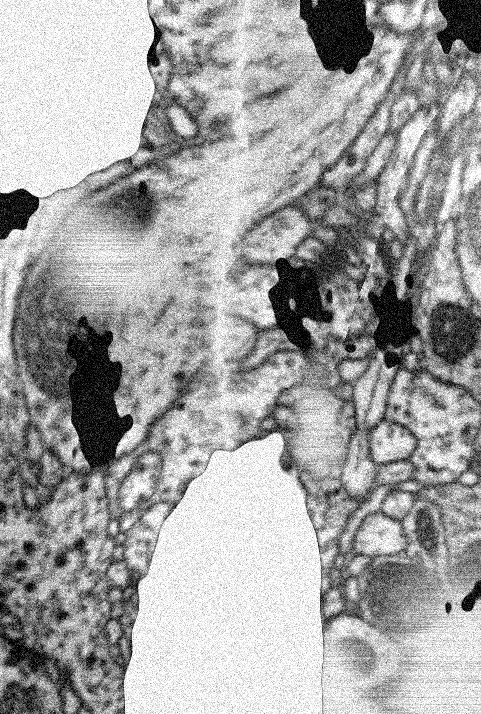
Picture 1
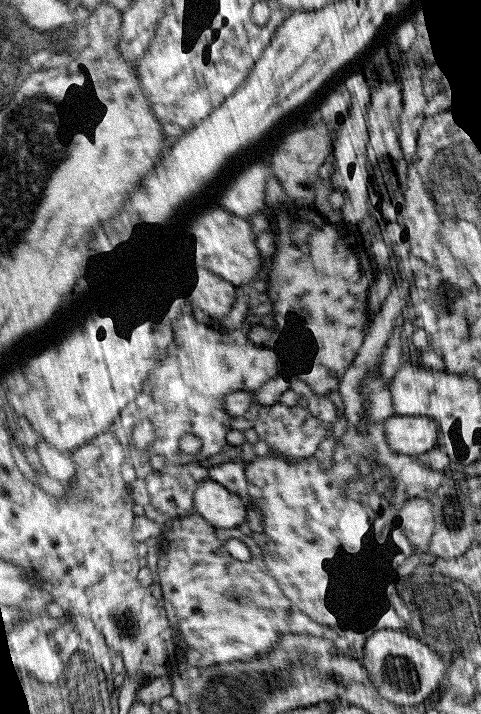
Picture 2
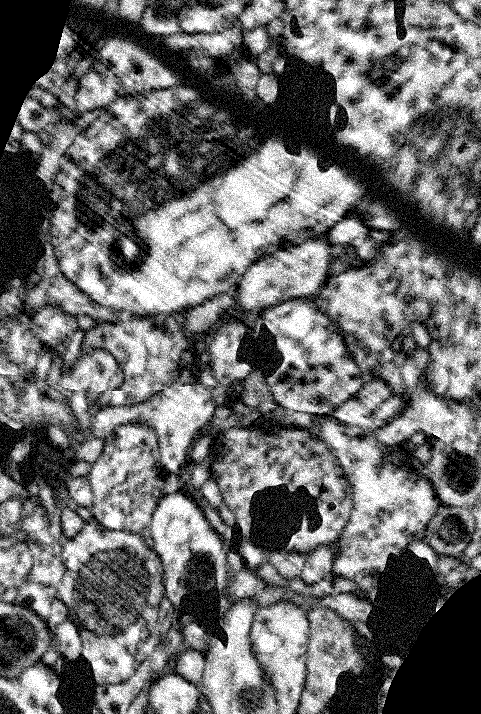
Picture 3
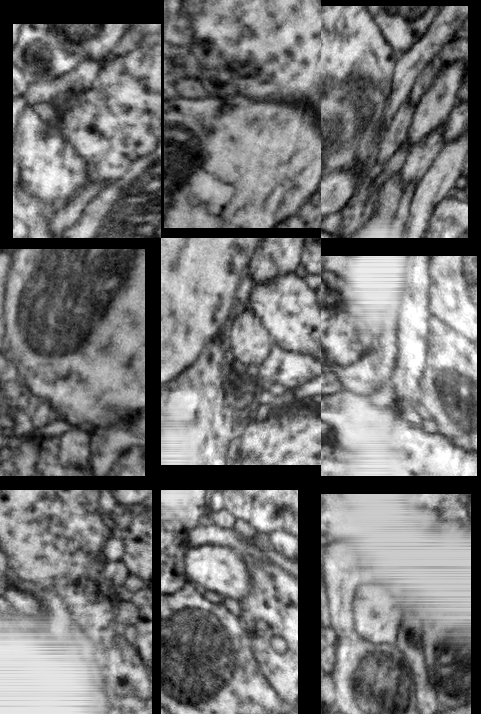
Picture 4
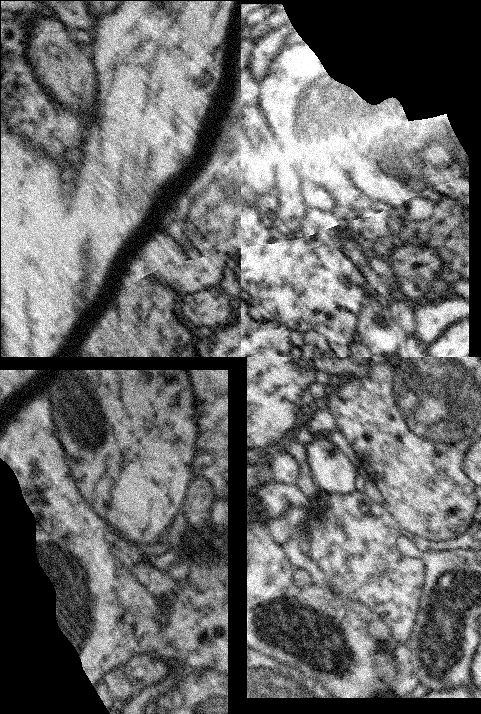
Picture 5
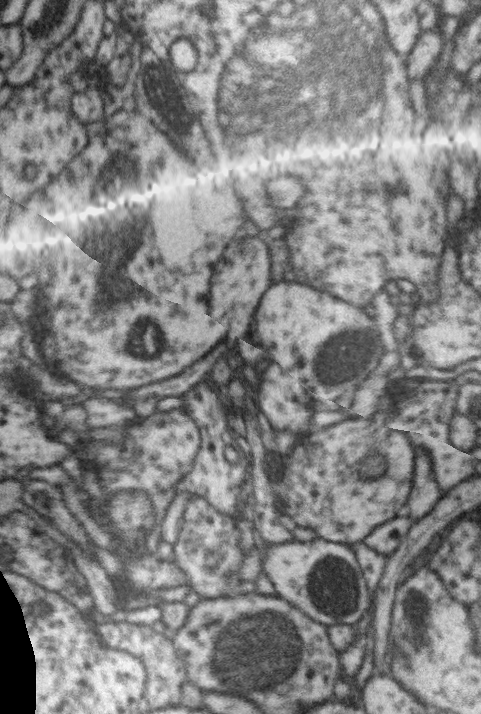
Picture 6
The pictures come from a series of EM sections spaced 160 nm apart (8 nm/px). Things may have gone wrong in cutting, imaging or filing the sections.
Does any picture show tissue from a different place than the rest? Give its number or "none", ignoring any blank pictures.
none

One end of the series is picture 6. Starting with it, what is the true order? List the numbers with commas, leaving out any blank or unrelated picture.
6, 3, 4, 1, 2, 5

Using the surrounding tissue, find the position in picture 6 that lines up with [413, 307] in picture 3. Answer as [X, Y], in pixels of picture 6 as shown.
[376, 247]

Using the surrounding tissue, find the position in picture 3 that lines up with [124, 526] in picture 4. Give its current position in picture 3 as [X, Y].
[106, 431]

